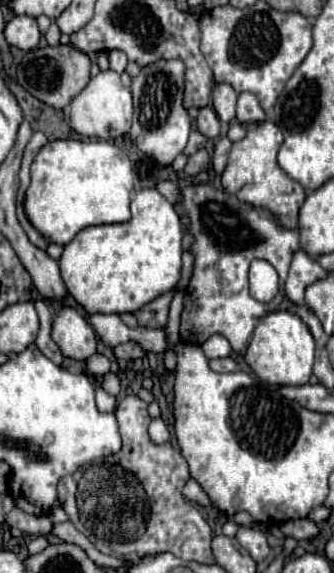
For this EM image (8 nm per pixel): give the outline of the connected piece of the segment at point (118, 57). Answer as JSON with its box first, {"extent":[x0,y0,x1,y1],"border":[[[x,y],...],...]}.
{"extent":[109,51,127,75],"border":[[[109,51],[109,63],[111,63],[111,69],[121,75],[127,67],[127,57],[121,51]]]}

